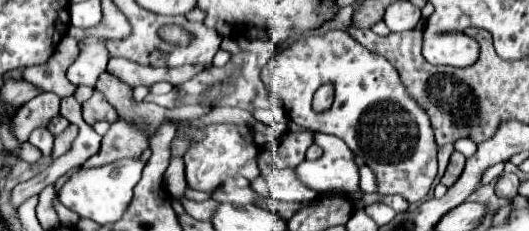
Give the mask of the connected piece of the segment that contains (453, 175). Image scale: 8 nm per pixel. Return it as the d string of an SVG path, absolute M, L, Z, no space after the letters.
M453 151L451 161L449 161L449 167L447 167L445 175L441 177L441 183L443 183L445 187L451 187L451 185L459 179L459 175L463 173L463 167L465 167L465 157L463 157L459 151Z

